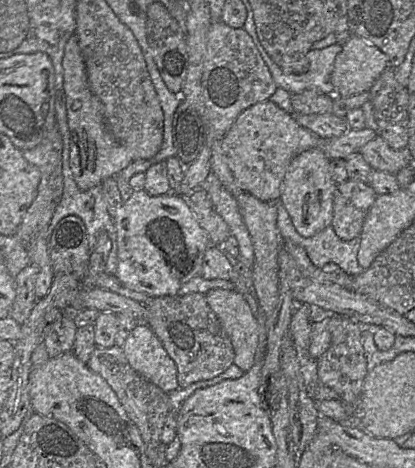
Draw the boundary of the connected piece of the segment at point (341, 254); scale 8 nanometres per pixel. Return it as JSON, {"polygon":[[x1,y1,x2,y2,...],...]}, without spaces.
{"polygon":[[277,203,277,227,283,240,291,241,304,249,315,267,322,268,326,264,336,264,345,273,356,276,364,271,357,260,361,236,351,240,341,240,332,225,312,237,304,238,297,233,290,216,281,204]]}

